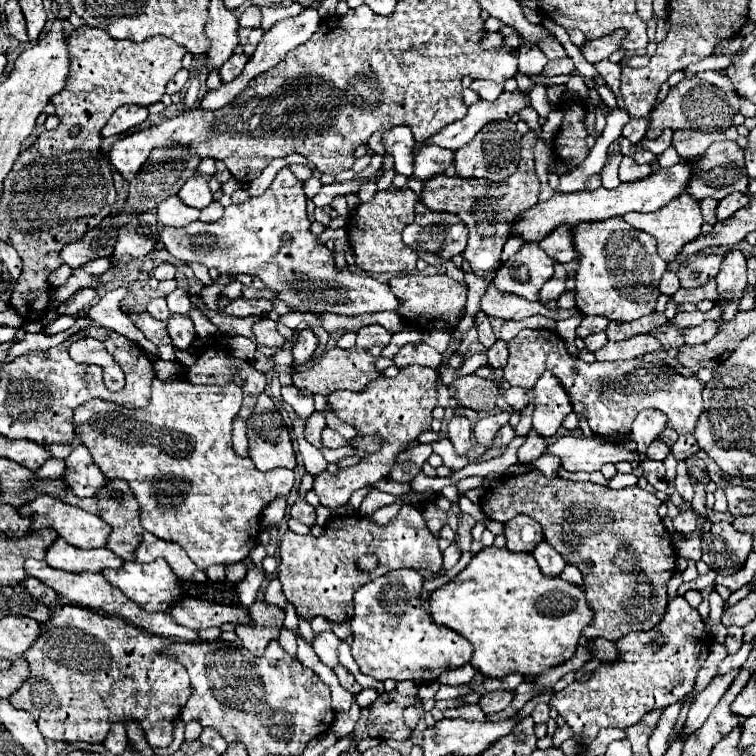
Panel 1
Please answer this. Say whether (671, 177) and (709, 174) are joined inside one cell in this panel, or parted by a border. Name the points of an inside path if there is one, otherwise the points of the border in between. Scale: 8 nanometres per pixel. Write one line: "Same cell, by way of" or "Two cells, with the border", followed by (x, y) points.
Two cells, with the border (686, 193), (688, 185), (693, 181), (693, 176), (696, 176), (697, 169), (695, 160)

